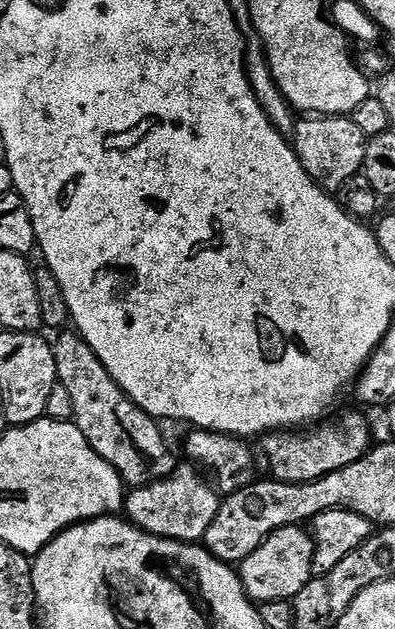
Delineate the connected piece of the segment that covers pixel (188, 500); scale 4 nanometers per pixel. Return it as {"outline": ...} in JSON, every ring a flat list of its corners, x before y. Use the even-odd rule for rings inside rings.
{"outline":[[181,463,162,481,130,488,125,494,123,513,132,524,151,535,197,543,204,538,207,527,211,527,211,519,215,519,221,503,222,498,203,476,202,470]]}

